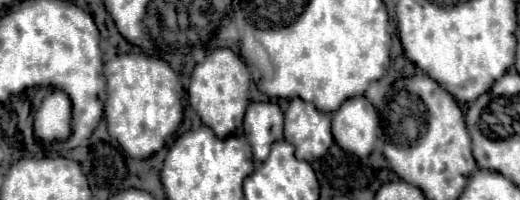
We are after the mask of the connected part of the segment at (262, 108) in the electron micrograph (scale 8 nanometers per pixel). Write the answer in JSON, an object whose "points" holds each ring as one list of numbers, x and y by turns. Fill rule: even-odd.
{"points":[[250,103,244,117,244,133,252,145,256,165,268,157,270,145,282,139,282,125,284,115,276,103]]}

